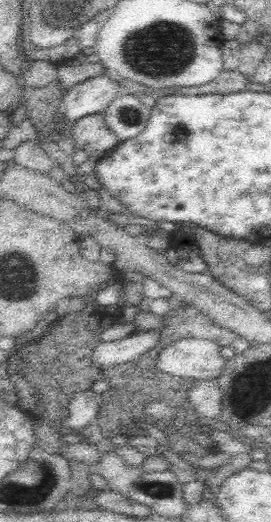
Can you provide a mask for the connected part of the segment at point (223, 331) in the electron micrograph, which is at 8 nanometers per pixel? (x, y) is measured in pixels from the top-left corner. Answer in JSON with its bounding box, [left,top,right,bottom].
[142,302,240,374]

